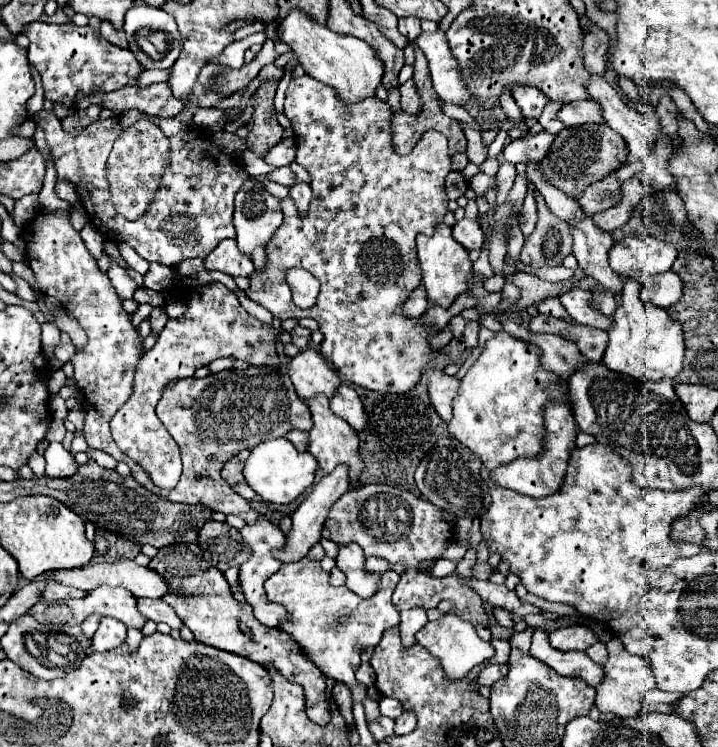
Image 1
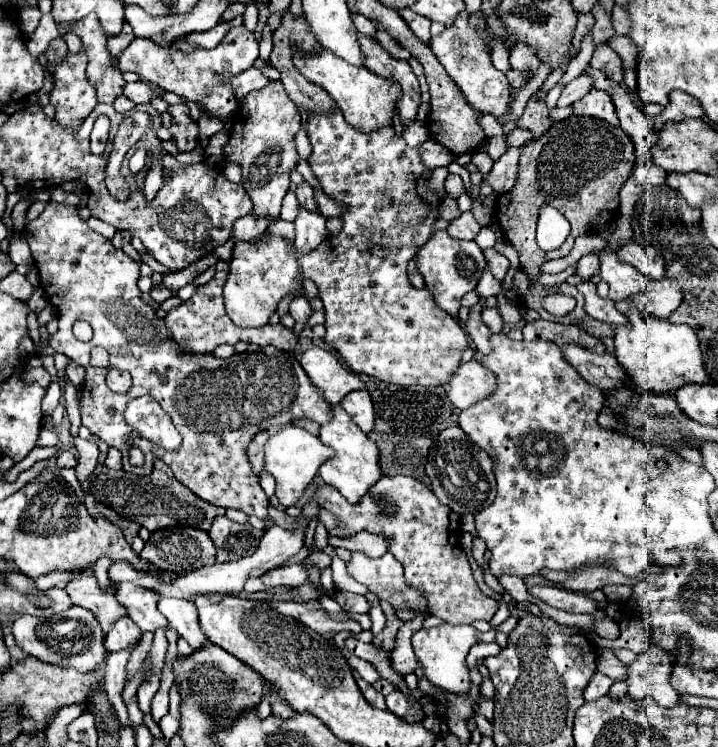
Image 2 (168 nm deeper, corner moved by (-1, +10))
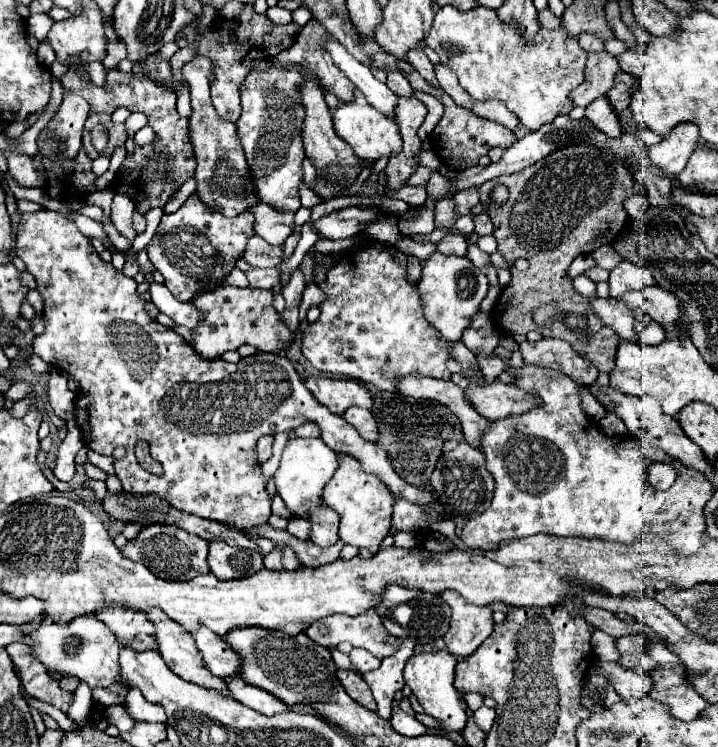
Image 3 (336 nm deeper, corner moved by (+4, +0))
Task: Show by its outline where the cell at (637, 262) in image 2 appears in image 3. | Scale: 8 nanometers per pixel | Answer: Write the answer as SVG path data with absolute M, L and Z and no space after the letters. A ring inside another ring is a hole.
M621 261L609 275L611 297L619 297L625 291L641 291L643 287L649 287L649 285L655 285L651 271L631 261Z

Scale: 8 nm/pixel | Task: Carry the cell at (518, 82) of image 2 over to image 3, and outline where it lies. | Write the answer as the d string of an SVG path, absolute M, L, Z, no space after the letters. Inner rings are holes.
M441 7L435 13L425 45L437 51L441 61L457 73L461 87L475 99L493 97L505 101L529 131L537 131L557 115L569 113L573 107L569 91L583 81L587 59L577 39L567 39L559 17L545 9L537 19L541 31L535 37L535 45L525 47L523 37L513 27L505 27L493 9L477 7L461 13L455 7Z

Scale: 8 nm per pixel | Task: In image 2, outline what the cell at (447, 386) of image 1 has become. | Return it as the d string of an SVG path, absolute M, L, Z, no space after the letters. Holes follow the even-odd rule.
M478 361L462 363L458 373L448 381L448 397L454 407L468 409L496 391L496 375Z

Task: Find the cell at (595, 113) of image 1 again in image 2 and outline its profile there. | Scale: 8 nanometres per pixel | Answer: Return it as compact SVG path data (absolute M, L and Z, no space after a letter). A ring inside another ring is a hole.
M592 89L586 97L582 97L580 101L576 101L572 107L574 107L576 115L588 115L588 117L604 119L604 121L608 121L612 125L618 125L614 103L608 97L608 93L604 93L604 91Z

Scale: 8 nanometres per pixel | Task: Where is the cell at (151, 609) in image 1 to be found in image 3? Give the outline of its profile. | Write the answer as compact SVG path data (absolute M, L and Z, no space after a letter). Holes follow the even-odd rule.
M197 627L195 631L191 631L191 637L195 639L205 667L213 675L223 679L237 675L239 659L235 659L235 653L219 639L219 635L211 633L207 627Z

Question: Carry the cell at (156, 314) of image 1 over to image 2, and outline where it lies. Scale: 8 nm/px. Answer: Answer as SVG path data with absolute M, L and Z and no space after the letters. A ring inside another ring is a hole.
M208 255L208 257L204 257L204 259L196 261L196 263L192 263L190 267L186 267L184 271L164 275L164 285L166 285L166 289L170 289L170 291L176 293L176 291L182 289L184 285L188 285L196 275L200 275L202 271L206 271L210 265L216 265L218 261L220 261L218 255Z

